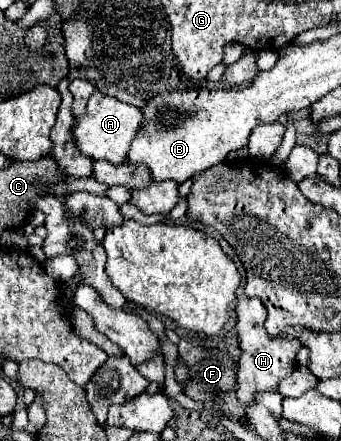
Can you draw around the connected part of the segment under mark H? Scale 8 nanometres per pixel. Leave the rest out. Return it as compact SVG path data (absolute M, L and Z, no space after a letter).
M242 299L236 305L236 331L240 337L240 347L242 355L238 359L238 389L236 397L240 405L246 409L246 405L254 403L254 397L262 391L276 391L280 381L284 381L296 367L296 353L300 351L300 341L298 339L274 339L266 333L264 321L266 321L266 307L258 299Z

